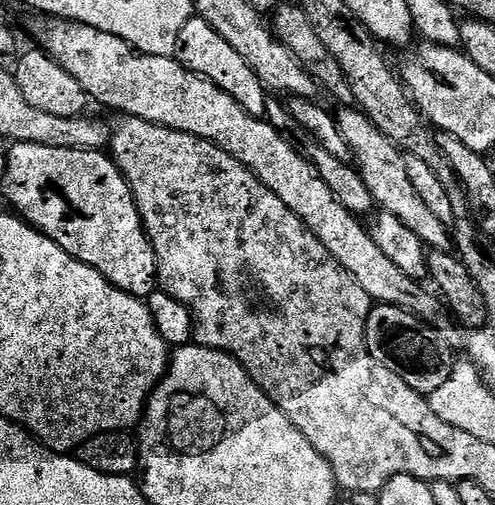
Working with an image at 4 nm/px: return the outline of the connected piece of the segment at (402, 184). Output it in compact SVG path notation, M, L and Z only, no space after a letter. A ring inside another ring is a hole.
M352 106L340 110L342 111L337 111L336 114L339 130L349 144L355 167L373 196L375 205L383 213L397 216L427 247L451 251L454 246L451 231L447 223L438 220L437 216L431 214L430 208L419 199L418 192L407 175L403 151L393 145L384 133L379 132L363 111Z

